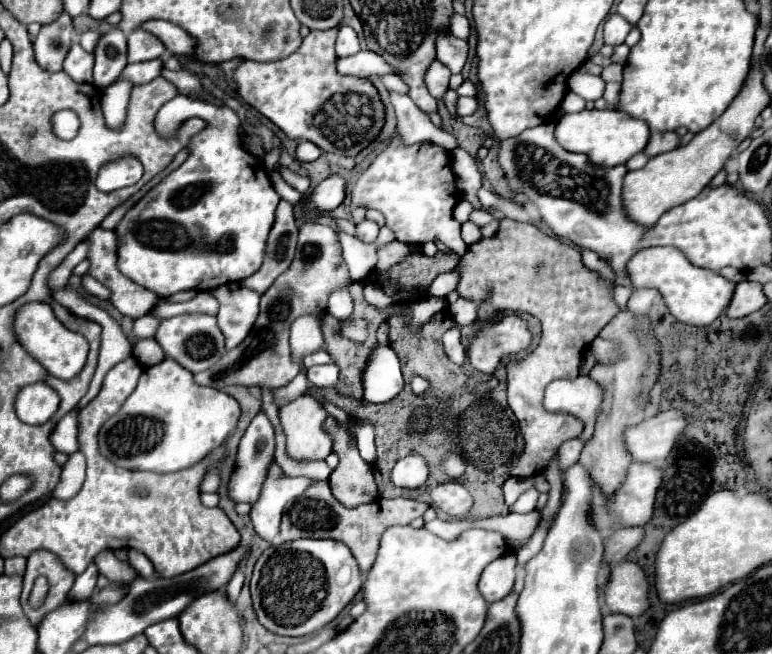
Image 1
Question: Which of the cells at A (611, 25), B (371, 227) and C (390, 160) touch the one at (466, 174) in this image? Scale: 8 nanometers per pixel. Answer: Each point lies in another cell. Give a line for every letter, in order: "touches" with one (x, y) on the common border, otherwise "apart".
A: apart
B: apart
C: touches (454, 175)

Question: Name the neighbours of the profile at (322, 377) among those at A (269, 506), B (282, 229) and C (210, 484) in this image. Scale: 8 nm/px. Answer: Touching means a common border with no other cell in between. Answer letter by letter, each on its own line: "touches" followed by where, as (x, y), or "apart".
A: apart
B: apart
C: apart

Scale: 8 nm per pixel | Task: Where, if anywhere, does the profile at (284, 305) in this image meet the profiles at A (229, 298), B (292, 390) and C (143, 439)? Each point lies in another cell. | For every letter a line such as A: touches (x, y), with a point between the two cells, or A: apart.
A: touches (252, 325)
B: touches (291, 380)
C: touches (205, 385)

